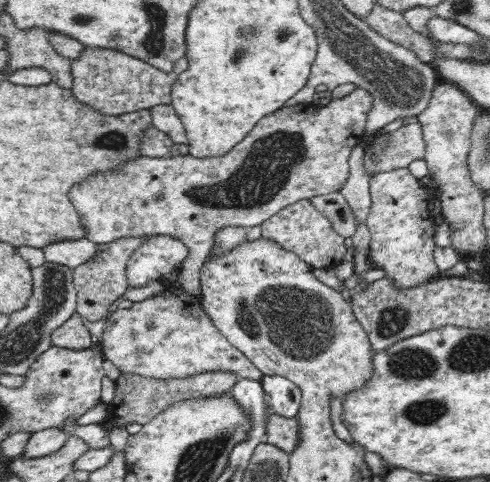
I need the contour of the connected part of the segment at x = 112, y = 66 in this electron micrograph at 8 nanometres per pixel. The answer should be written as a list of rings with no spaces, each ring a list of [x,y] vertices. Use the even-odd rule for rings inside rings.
[[[89,47],[71,63],[72,93],[79,105],[107,115],[148,110],[157,105],[172,104],[172,88],[176,77],[144,63],[137,57],[126,55],[115,49]]]

